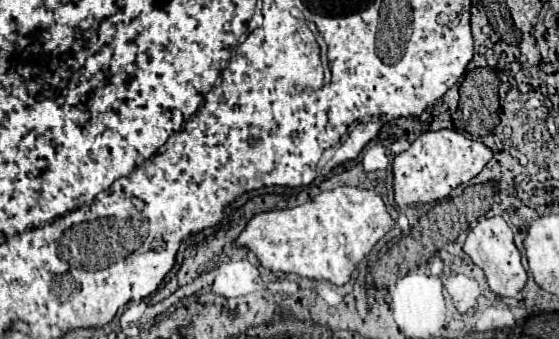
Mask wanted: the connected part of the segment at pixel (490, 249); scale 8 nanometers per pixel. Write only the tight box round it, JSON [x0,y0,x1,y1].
[464,216,528,298]

